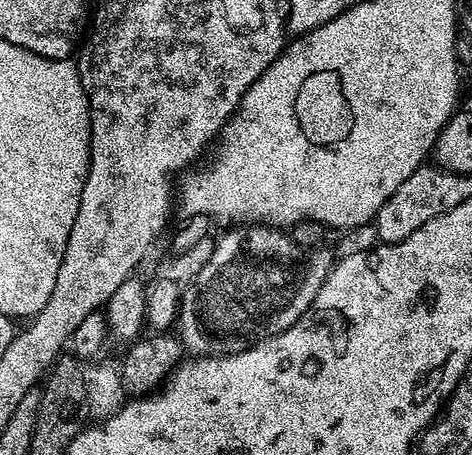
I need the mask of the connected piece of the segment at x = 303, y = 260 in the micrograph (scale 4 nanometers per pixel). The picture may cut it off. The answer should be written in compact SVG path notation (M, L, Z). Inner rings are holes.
M242 225L240 227L230 228L221 238L216 238L213 254L210 261L206 263L194 282L185 290L181 299L181 309L179 316L179 336L181 344L186 350L190 349L190 354L198 357L207 357L210 355L220 355L223 353L242 353L244 349L249 346L257 344L258 341L264 341L266 337L273 337L276 333L282 333L292 327L295 322L306 313L311 307L311 303L315 299L315 295L319 291L319 287L327 279L327 275L333 270L335 264L335 253L332 248L329 249L304 249L297 241L292 241L288 237L288 232L282 231L277 227L270 227L268 225Z

